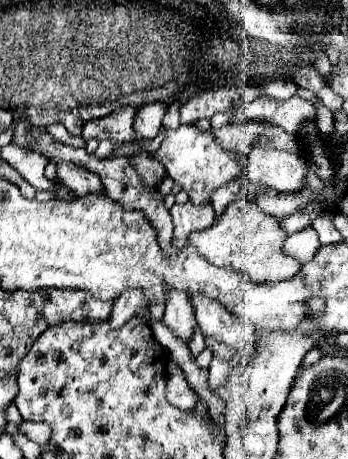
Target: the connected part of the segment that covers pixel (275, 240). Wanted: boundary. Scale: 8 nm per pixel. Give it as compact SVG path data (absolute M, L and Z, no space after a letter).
M236 200L236 202L230 202L224 214L210 228L192 232L188 236L188 244L198 248L198 252L210 264L230 266L232 270L246 274L252 282L264 284L264 282L288 280L300 270L298 262L282 254L284 238L286 238L286 232L280 228L278 220L274 220L272 216L266 216L250 200Z

